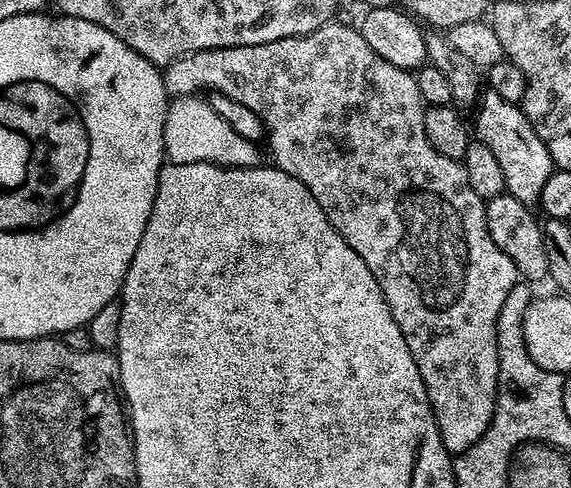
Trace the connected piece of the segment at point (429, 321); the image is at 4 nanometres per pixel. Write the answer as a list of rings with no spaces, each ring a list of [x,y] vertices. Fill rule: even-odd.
[[[332,21],[327,23],[321,29],[317,29],[308,35],[298,35],[297,37],[289,37],[281,41],[269,41],[265,45],[245,45],[244,47],[218,47],[217,49],[209,49],[208,51],[194,51],[191,55],[183,55],[180,59],[175,59],[168,63],[163,71],[163,80],[165,81],[165,89],[168,96],[198,96],[200,93],[208,93],[210,91],[220,91],[233,101],[240,102],[246,108],[251,109],[253,113],[259,115],[263,127],[266,131],[265,146],[271,150],[274,166],[279,170],[289,173],[293,177],[297,177],[297,181],[301,181],[301,185],[305,185],[305,189],[309,189],[309,193],[313,193],[313,201],[317,201],[317,205],[321,205],[321,209],[325,213],[327,220],[333,225],[333,229],[337,229],[337,233],[349,245],[349,249],[353,249],[353,253],[357,253],[357,257],[361,257],[361,261],[365,261],[365,265],[369,265],[369,273],[373,273],[373,277],[377,277],[377,285],[381,285],[381,293],[385,293],[385,301],[389,305],[389,313],[393,313],[393,321],[397,321],[397,329],[401,329],[401,337],[405,337],[405,345],[409,345],[409,353],[413,353],[413,361],[417,361],[417,369],[421,373],[421,381],[427,390],[427,396],[431,402],[431,413],[438,431],[441,433],[442,444],[445,445],[448,452],[452,455],[464,452],[469,449],[477,441],[481,441],[481,437],[485,433],[485,429],[489,429],[489,425],[493,421],[493,413],[495,412],[495,398],[497,397],[497,313],[501,309],[501,305],[505,302],[505,296],[509,294],[509,289],[513,289],[515,283],[520,282],[521,276],[518,269],[513,265],[513,261],[509,261],[509,257],[505,257],[505,253],[501,253],[501,249],[497,249],[497,245],[493,245],[493,237],[489,237],[489,229],[485,221],[485,200],[477,197],[477,193],[473,193],[473,185],[469,185],[469,173],[465,173],[462,162],[458,159],[450,159],[441,153],[437,153],[437,149],[433,149],[433,145],[429,145],[429,137],[425,137],[425,104],[421,93],[417,89],[417,81],[414,74],[410,71],[402,71],[397,69],[395,65],[389,65],[389,61],[385,61],[381,57],[377,57],[377,53],[373,53],[373,49],[369,49],[369,41],[365,41],[365,37],[360,33],[358,26],[351,25],[346,27],[340,21]],[[475,295],[489,295],[487,303],[489,307],[493,307],[491,311],[483,313],[475,309],[475,305],[481,301]]]

